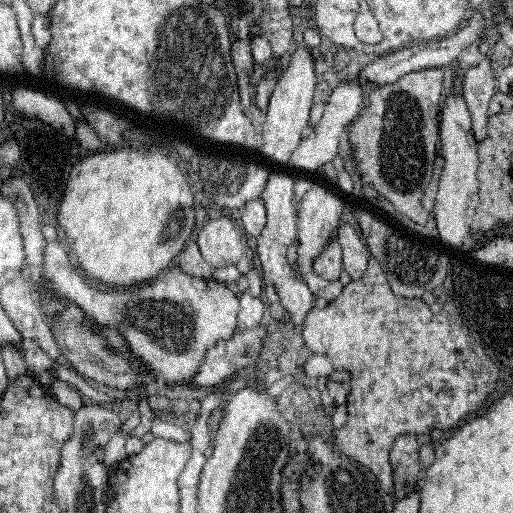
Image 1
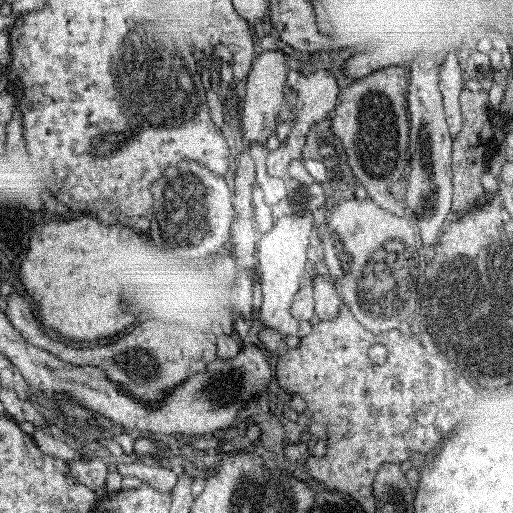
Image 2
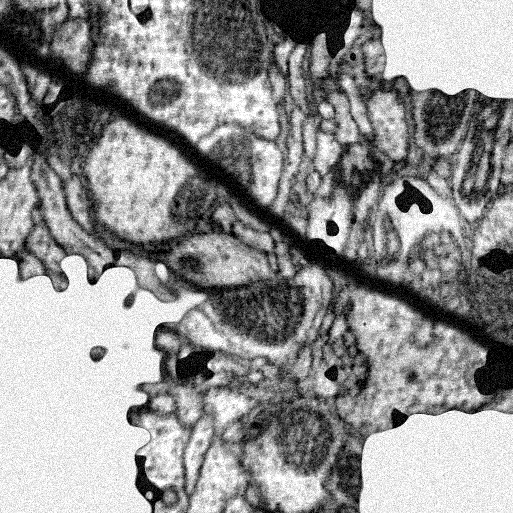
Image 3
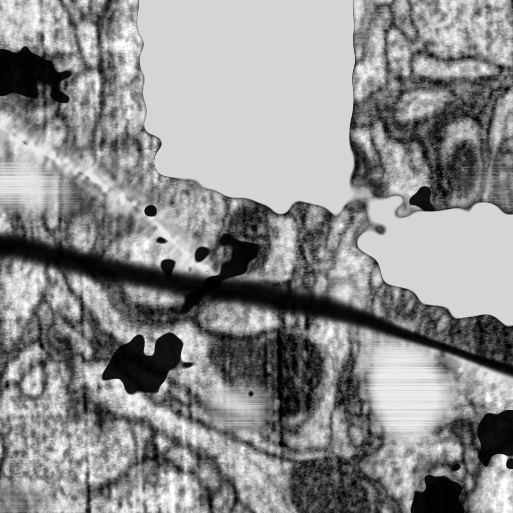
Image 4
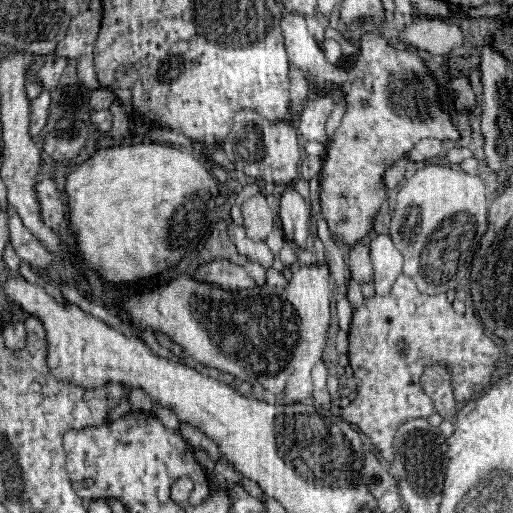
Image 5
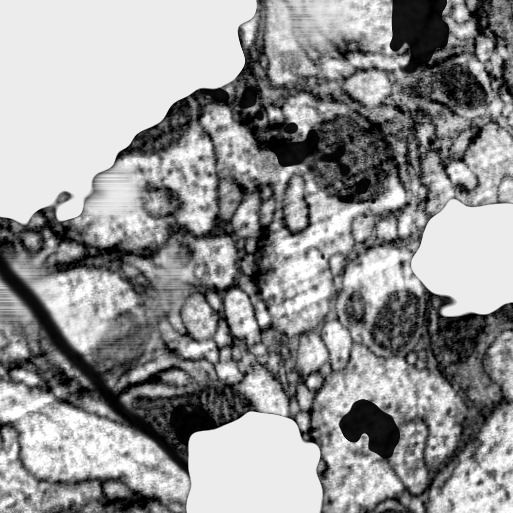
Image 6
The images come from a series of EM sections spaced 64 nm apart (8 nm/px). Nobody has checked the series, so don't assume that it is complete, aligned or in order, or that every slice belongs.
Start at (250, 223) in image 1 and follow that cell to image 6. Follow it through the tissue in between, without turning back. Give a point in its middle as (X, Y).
(238, 311)

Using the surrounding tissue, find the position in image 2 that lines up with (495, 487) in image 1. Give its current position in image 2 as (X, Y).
(482, 507)

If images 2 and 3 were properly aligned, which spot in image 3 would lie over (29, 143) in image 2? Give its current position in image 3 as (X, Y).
(96, 77)

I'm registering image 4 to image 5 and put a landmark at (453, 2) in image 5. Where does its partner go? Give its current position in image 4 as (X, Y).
(466, 59)

